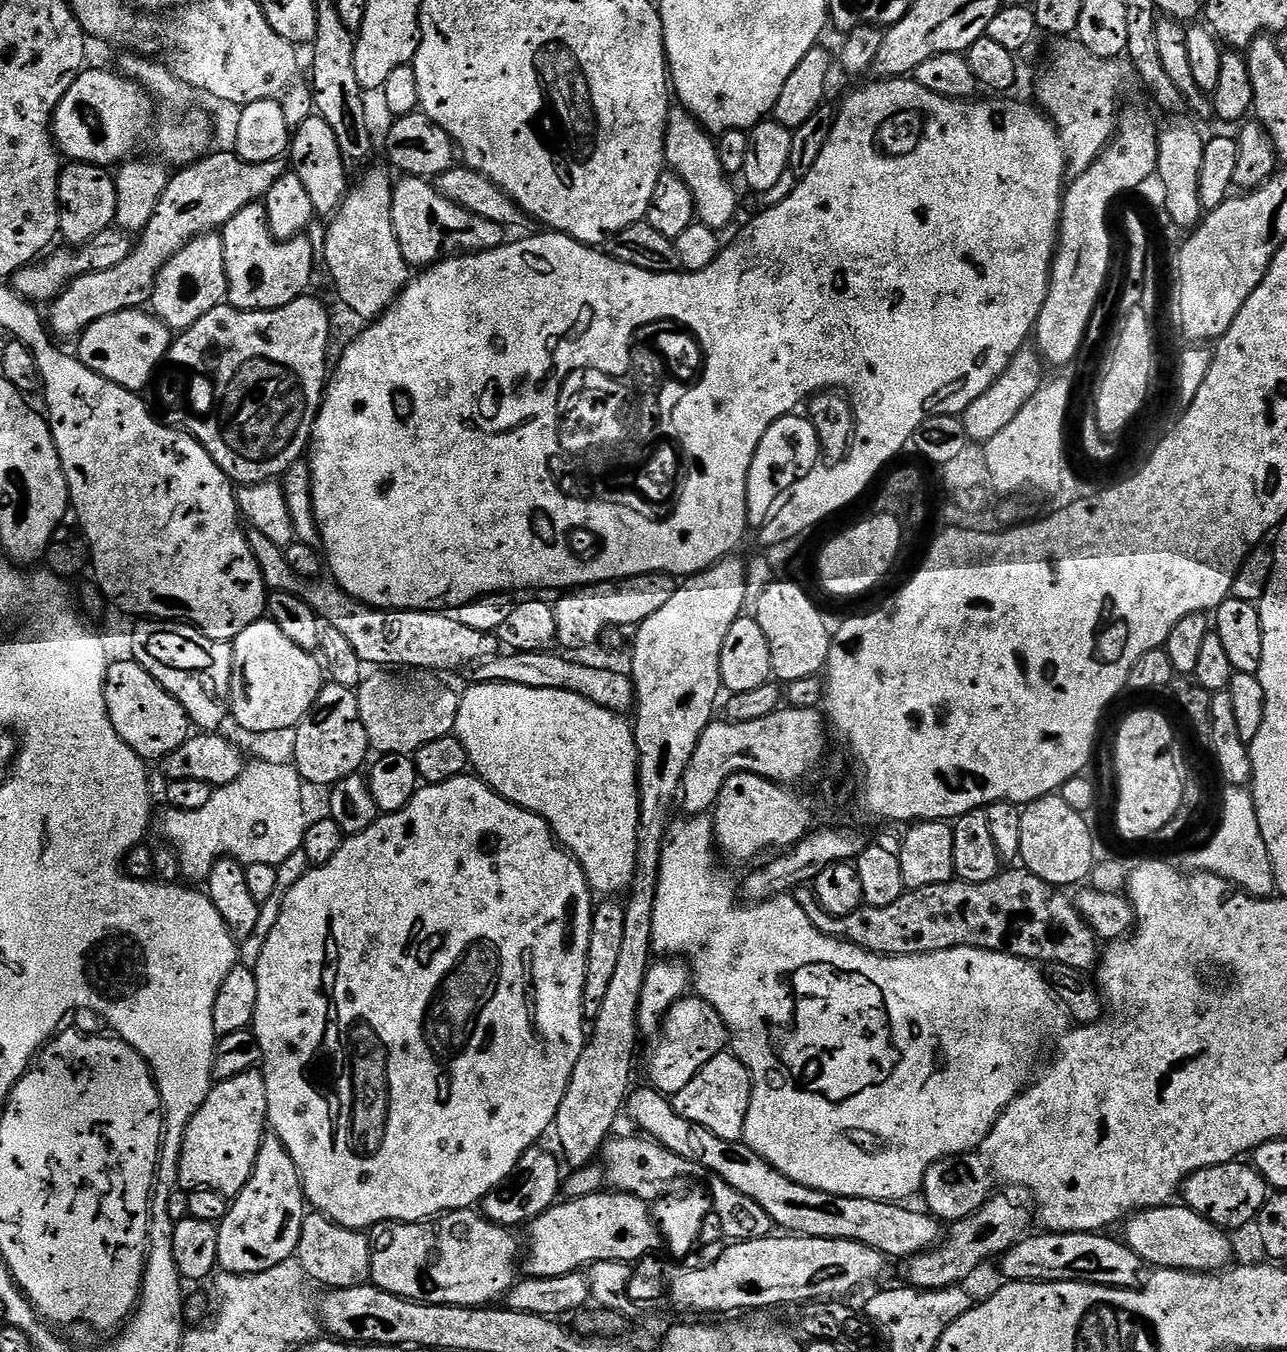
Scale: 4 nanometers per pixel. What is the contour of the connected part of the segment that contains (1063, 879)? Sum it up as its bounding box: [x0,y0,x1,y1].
[1020,794,1097,886]

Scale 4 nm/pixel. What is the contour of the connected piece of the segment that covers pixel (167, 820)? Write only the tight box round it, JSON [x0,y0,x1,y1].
[164,760,310,882]

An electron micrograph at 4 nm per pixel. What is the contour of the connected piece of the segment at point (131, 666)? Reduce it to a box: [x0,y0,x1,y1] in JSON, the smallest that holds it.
[104,659,190,761]

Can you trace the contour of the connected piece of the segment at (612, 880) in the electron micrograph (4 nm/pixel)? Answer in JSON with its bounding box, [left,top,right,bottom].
[454,684,640,898]

